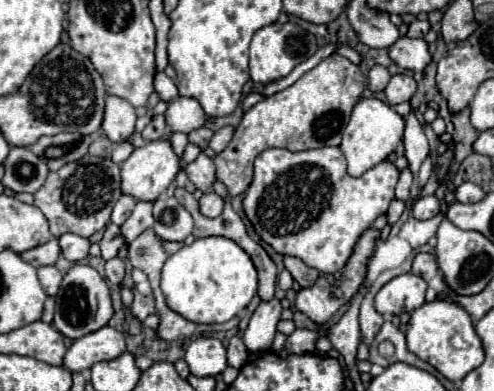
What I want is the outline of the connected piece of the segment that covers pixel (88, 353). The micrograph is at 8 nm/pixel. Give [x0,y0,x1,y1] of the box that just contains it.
[64,325,126,371]

